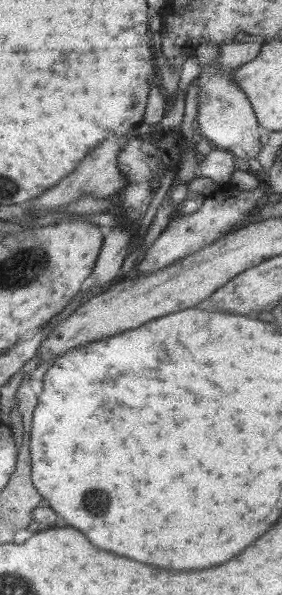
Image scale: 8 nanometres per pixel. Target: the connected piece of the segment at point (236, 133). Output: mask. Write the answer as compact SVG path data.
M228 41L222 45L219 51L219 59L213 61L211 65L202 67L198 79L198 116L196 126L199 129L197 135L208 139L210 143L215 143L217 148L223 147L232 151L236 157L242 159L241 169L252 172L249 167L249 159L258 159L261 143L259 142L259 129L254 110L246 94L239 88L234 81L230 81L230 75L234 77L234 71L238 66L244 65L246 61L252 61L260 53L262 43L252 43L252 41Z

